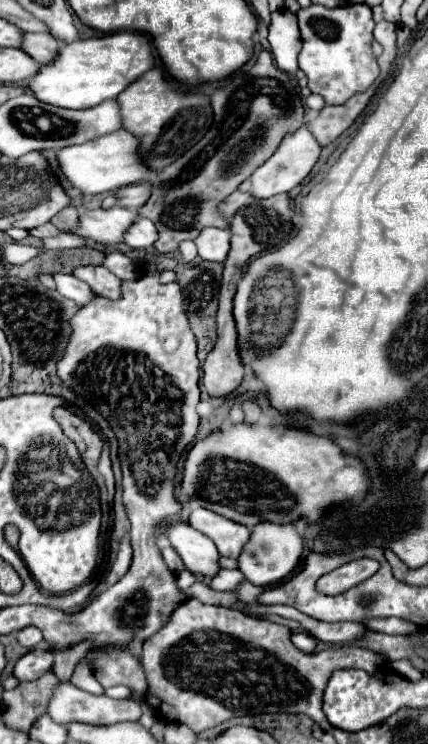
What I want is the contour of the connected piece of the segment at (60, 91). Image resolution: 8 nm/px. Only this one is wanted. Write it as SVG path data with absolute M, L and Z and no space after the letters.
M111 33L85 41L73 41L59 47L59 53L49 65L41 65L39 71L27 81L27 89L41 101L65 109L87 109L107 99L115 99L135 77L153 67L151 43L143 33Z

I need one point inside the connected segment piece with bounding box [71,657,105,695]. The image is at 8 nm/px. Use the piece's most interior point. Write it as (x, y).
(83, 677)

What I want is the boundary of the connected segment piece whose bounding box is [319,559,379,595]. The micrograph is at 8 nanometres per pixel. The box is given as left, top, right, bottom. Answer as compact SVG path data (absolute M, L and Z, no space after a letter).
M357 559L351 563L345 563L341 567L337 567L335 571L331 571L331 575L323 577L319 581L319 589L323 589L325 593L343 593L349 587L369 579L373 573L377 573L379 563L375 559Z

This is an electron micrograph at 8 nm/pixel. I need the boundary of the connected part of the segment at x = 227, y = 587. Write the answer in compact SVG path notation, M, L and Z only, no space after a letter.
M221 569L209 583L209 587L213 591L231 591L237 587L237 583L243 581L243 573L239 573L237 569Z

